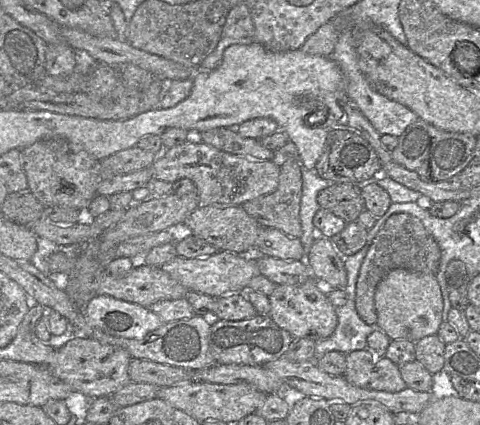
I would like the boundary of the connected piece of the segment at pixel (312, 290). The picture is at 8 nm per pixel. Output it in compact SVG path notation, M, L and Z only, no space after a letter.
M314 278L301 285L278 285L268 298L270 301L268 315L280 328L289 332L295 339L327 339L336 330L338 318L335 307L329 301L327 289Z

